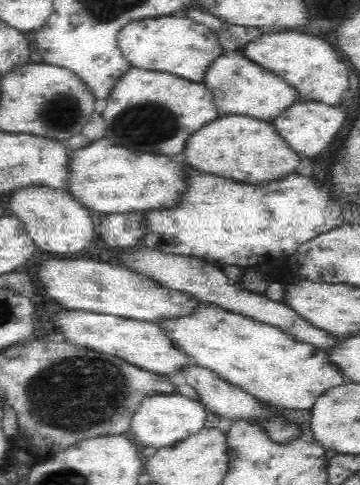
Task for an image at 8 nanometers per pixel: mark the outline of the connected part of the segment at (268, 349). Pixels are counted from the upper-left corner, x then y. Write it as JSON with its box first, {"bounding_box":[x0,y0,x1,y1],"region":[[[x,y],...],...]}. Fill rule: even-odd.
{"bounding_box":[155,299,343,410],"region":[[[194,299],[188,312],[155,322],[187,362],[211,370],[257,400],[278,408],[308,410],[324,390],[343,383],[340,373],[328,364],[323,349],[296,340],[280,327],[230,312],[212,302]]]}

